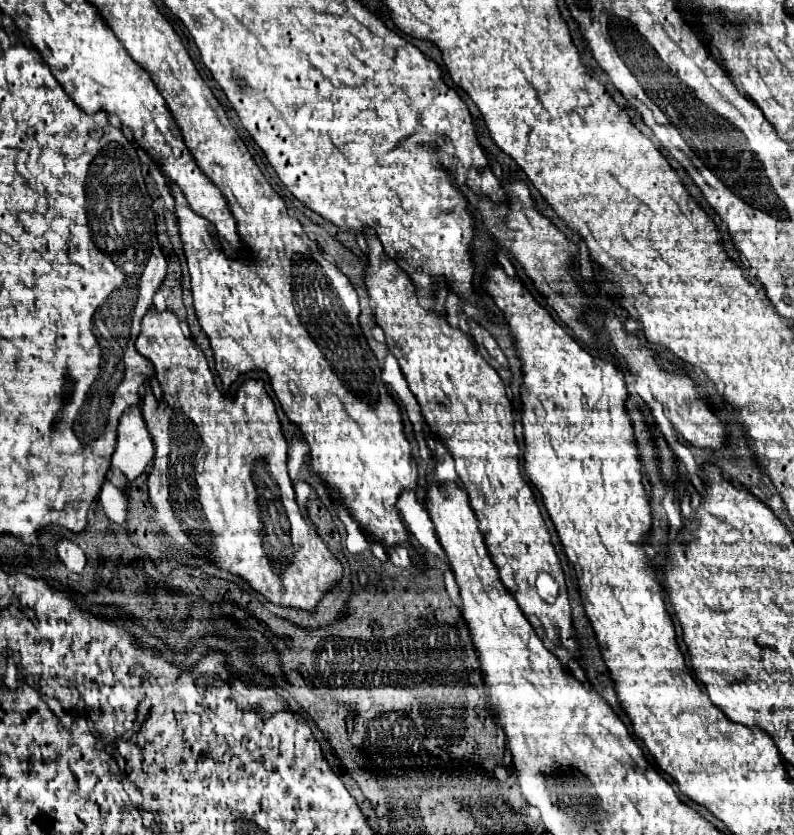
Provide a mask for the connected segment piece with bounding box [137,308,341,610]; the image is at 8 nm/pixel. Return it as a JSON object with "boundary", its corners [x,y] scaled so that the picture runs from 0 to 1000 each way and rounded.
{"boundary":[[[190,369],[183,376],[173,405],[173,422],[190,431],[195,453],[205,467],[203,479],[198,479],[190,467],[180,474],[180,498],[195,529],[195,563],[188,565],[188,596],[215,606],[220,620],[225,620],[230,601],[246,606],[246,625],[256,630],[256,635],[251,635],[256,642],[246,647],[246,666],[261,666],[291,687],[309,692],[319,707],[346,723],[397,731],[404,709],[414,707],[429,692],[429,675],[409,656],[397,628],[382,618],[374,604],[369,577],[361,568],[361,529],[331,455],[314,453],[296,472],[278,469],[261,438],[258,424],[248,417],[246,405],[233,402],[225,378],[215,371],[198,374]]]}

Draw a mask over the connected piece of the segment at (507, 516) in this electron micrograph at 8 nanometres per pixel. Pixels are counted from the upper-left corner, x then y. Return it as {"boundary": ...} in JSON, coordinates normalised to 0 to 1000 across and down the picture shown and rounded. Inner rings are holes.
{"boundary":[[[470,275],[460,278],[460,287],[465,295],[460,340],[472,364],[472,383],[485,398],[485,412],[500,429],[535,505],[558,525],[573,551],[576,568],[591,592],[593,608],[601,616],[616,666],[628,683],[634,702],[646,711],[686,774],[717,800],[717,790],[727,788],[727,771],[719,754],[709,683],[671,589],[654,565],[646,489],[636,472],[636,460],[611,434],[593,402],[568,393],[560,376],[528,366],[518,333],[485,307]],[[681,685],[694,687],[704,699],[704,716],[696,723],[681,719],[674,707],[674,695]]]}

